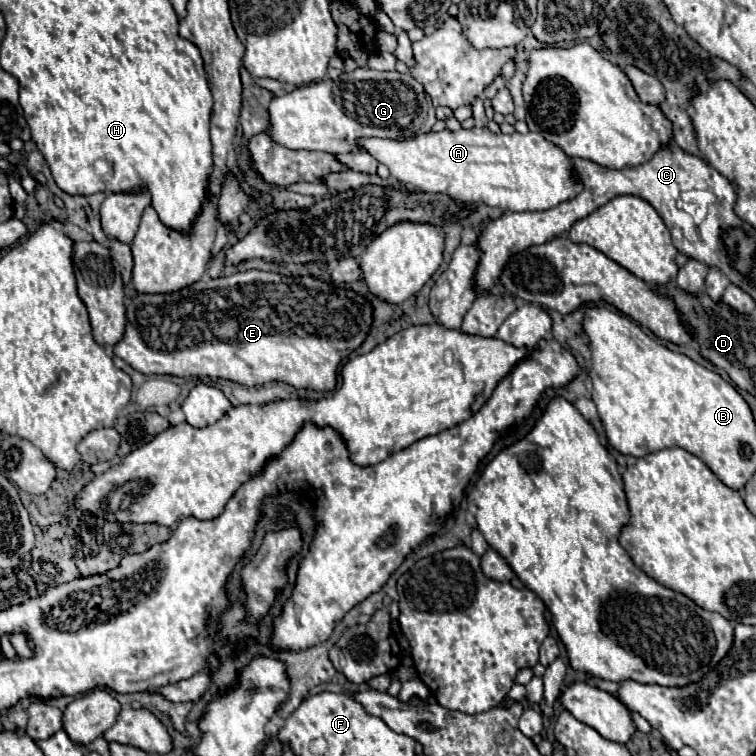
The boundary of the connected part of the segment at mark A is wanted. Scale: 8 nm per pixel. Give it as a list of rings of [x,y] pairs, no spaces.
[[[460,128],[458,132],[428,132],[424,136],[416,136],[406,142],[396,142],[396,140],[384,140],[384,138],[368,138],[360,140],[362,146],[380,162],[390,168],[390,174],[400,180],[406,186],[418,188],[422,192],[432,192],[432,194],[446,194],[456,202],[464,204],[488,204],[488,206],[498,206],[502,210],[548,210],[554,208],[556,204],[570,200],[580,192],[580,182],[572,176],[572,164],[570,158],[554,144],[544,140],[536,132],[528,134],[490,134],[488,130],[482,128],[472,128],[464,130]]]

